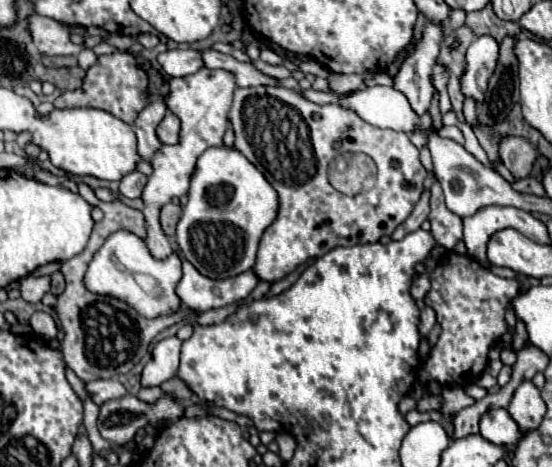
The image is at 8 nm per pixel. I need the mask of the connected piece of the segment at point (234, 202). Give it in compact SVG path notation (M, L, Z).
M212 147L198 157L190 199L176 225L176 243L188 263L210 279L236 277L256 263L264 229L276 219L278 195L266 177L236 149Z

